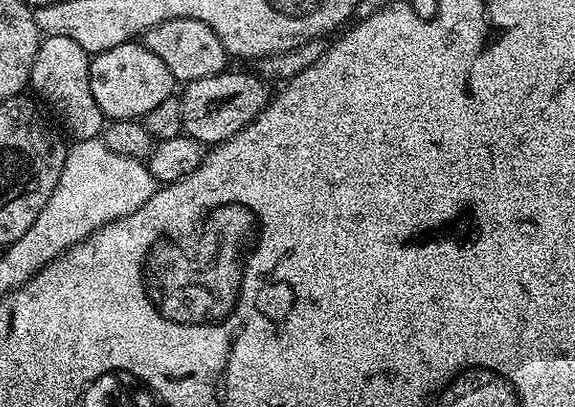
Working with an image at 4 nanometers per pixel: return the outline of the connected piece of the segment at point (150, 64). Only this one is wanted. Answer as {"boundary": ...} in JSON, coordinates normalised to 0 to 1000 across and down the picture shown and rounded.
{"boundary":[[[245,103],[193,113],[193,123],[167,130],[155,150],[155,179],[158,182],[158,231],[165,231],[165,251],[172,260],[172,270],[191,297],[243,297],[245,287],[256,280],[256,270],[277,260],[277,251],[283,251],[283,241],[299,236],[304,226],[304,216],[301,216],[304,199],[297,172],[290,172],[287,155],[271,133],[263,133],[263,123],[256,123],[250,106]]]}

